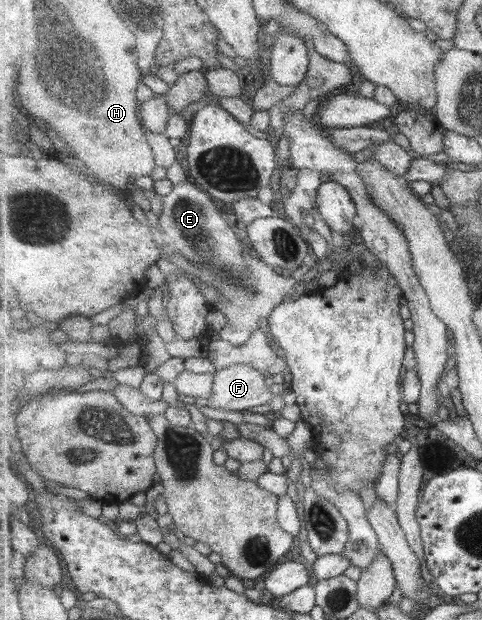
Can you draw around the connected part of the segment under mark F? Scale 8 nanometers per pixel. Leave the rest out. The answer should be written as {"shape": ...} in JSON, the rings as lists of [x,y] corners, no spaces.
{"shape":[[[236,364],[215,374],[214,393],[208,407],[236,412],[268,405],[274,400],[266,376],[248,364]]]}

